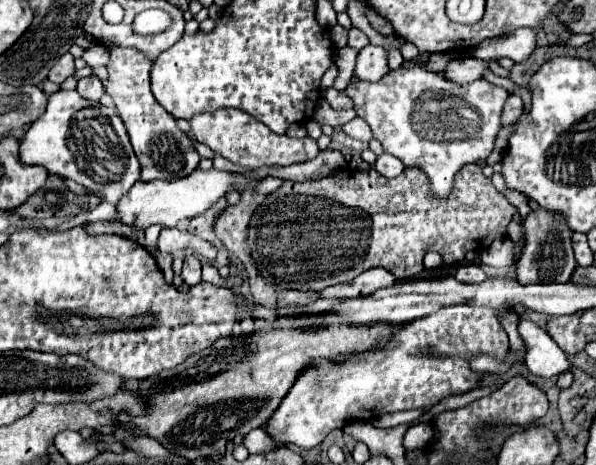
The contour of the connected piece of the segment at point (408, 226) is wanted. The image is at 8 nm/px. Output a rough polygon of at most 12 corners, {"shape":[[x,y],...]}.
{"shape":[[475,163],[449,199],[407,167],[283,181],[247,243],[283,289],[397,279],[505,239]]}

